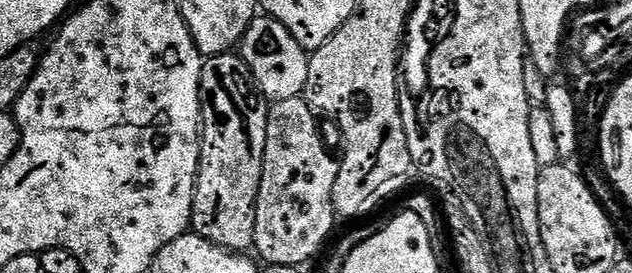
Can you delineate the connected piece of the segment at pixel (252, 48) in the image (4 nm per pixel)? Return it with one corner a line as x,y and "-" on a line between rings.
255,17
241,41
240,54
254,74
258,90
267,100
296,99
305,92
310,64
308,52
298,44
296,37
292,37
292,33
288,33
288,29
284,29
284,25
280,25
280,21
269,17

